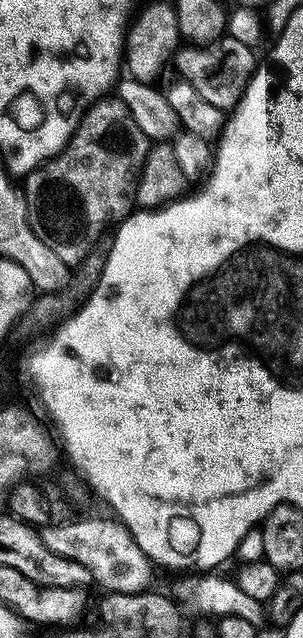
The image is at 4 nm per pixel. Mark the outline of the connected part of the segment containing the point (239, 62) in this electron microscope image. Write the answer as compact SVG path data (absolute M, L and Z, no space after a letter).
M229 34L221 36L214 44L201 46L188 42L176 50L176 76L181 81L189 83L211 106L231 110L239 104L248 85L248 79L258 67L256 54L253 48L236 41Z

